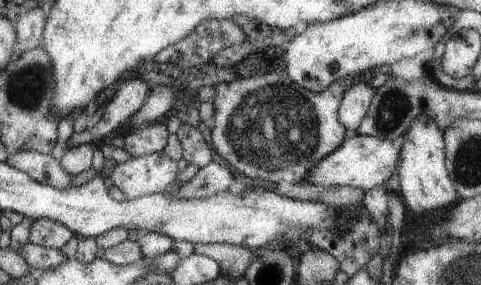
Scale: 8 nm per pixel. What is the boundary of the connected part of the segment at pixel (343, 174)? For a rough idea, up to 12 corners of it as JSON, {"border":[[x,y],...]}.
{"border":[[348,134],[307,174],[366,192],[398,166],[399,142]]}

